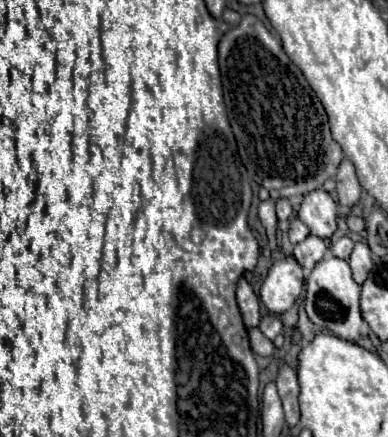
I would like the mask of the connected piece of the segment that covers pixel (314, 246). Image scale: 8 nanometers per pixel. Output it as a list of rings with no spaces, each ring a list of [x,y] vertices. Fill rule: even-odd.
[[[308,235],[308,239],[304,239],[302,243],[298,243],[298,245],[294,247],[294,259],[296,259],[306,271],[312,271],[312,267],[314,267],[320,259],[324,259],[326,251],[328,251],[328,247],[326,247],[326,243],[324,243],[320,237]]]

